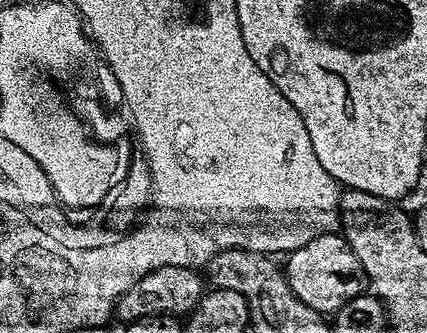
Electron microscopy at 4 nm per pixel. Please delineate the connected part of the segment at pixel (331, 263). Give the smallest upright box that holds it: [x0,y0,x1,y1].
[285,233,367,317]

